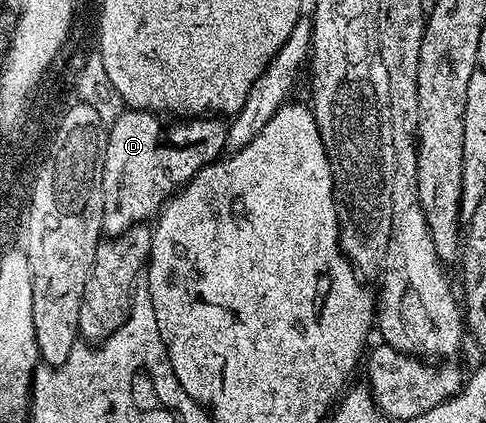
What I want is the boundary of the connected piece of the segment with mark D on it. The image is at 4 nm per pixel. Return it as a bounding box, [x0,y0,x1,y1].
[102,110,229,236]

